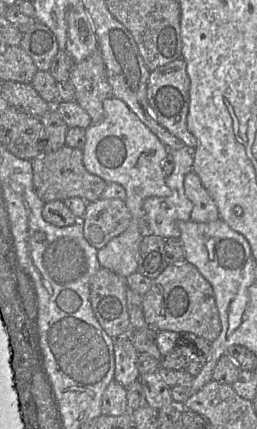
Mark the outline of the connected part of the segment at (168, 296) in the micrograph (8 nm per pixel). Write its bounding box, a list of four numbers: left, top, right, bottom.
[142,261,221,342]

